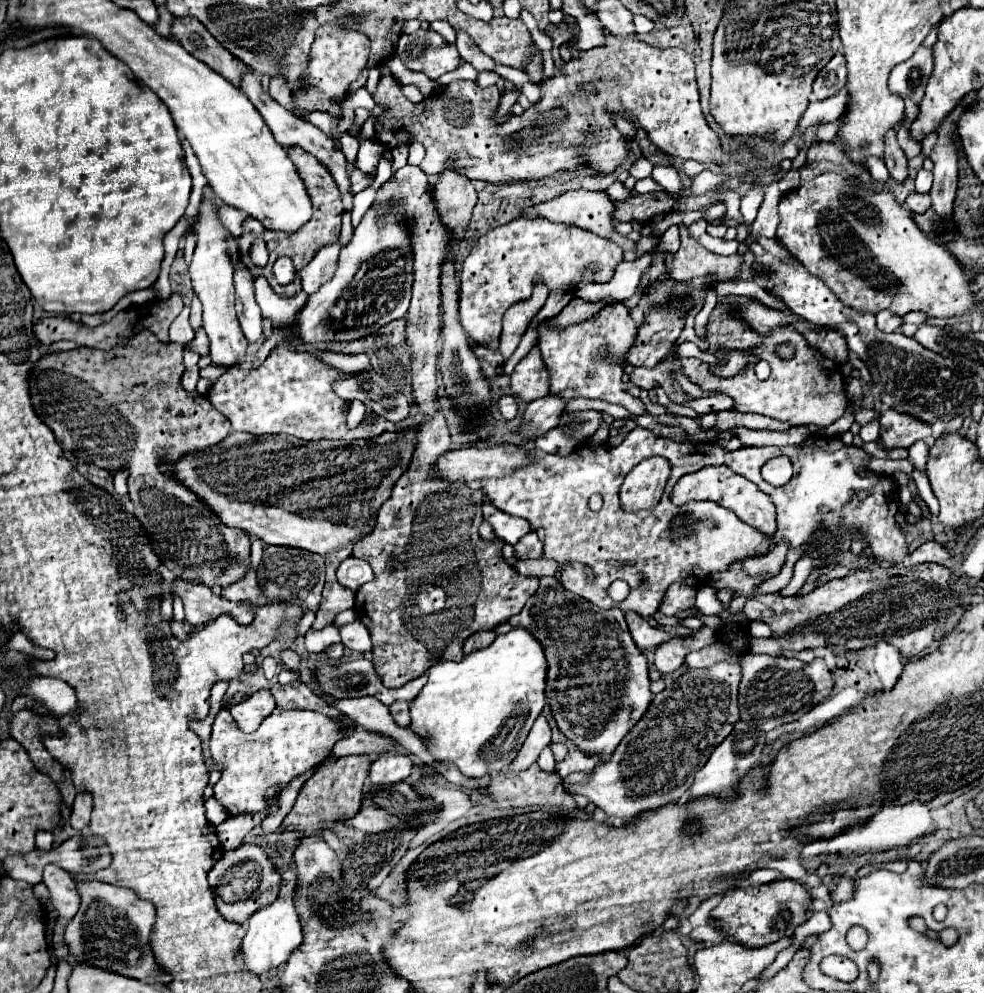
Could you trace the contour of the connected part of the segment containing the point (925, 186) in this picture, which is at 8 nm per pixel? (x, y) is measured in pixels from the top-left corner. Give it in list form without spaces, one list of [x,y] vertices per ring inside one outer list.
[[[922,168],[916,176],[916,192],[930,192],[930,188],[932,188],[932,172]]]

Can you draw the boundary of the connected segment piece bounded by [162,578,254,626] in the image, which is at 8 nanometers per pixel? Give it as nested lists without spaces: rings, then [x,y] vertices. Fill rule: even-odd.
[[[162,578],[162,588],[170,590],[172,598],[180,596],[186,620],[190,624],[200,624],[206,620],[216,620],[219,616],[227,613],[239,624],[249,625],[254,618],[254,612],[249,607],[242,607],[237,602],[231,602],[220,595],[212,594],[211,588],[202,584],[192,584],[184,580],[166,580]]]

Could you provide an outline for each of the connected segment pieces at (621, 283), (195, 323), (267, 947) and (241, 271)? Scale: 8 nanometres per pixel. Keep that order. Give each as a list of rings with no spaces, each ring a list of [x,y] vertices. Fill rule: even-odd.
[[[646,252],[642,254],[642,258],[634,260],[634,262],[620,262],[614,278],[606,284],[592,284],[592,282],[582,282],[574,288],[574,294],[580,296],[586,302],[602,302],[602,300],[628,300],[640,284],[640,278],[644,276],[644,272],[652,266],[656,254],[654,252]]]
[[[192,300],[192,312],[190,312],[190,324],[194,330],[202,328],[202,304],[200,300]]]
[[[274,900],[270,906],[260,908],[250,920],[248,920],[248,932],[242,938],[240,944],[240,958],[244,960],[246,972],[260,976],[268,970],[276,970],[282,962],[288,960],[290,952],[302,944],[302,928],[298,922],[298,914],[294,910],[294,902],[290,900]]]
[[[238,264],[234,272],[234,286],[236,286],[236,314],[242,326],[242,332],[248,342],[256,342],[262,338],[262,314],[260,306],[254,300],[252,288],[254,276],[248,272],[244,264]]]

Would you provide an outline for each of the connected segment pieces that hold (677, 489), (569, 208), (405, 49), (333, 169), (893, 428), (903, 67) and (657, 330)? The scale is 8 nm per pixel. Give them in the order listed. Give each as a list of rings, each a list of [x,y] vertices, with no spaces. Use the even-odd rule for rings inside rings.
[[[706,466],[698,472],[682,476],[672,490],[672,502],[680,506],[688,500],[714,500],[720,506],[730,508],[742,522],[762,530],[764,534],[772,534],[776,530],[776,512],[774,512],[774,504],[770,502],[770,498],[764,492],[760,492],[756,484],[734,474],[726,466]]]
[[[572,190],[554,200],[532,206],[524,212],[524,216],[536,218],[544,216],[552,222],[574,224],[584,230],[590,230],[602,238],[610,238],[614,234],[614,202],[606,192],[590,192],[590,190]]]
[[[418,30],[410,36],[402,34],[396,44],[396,56],[406,68],[424,72],[432,80],[454,70],[462,62],[456,46],[448,46],[434,30]]]
[[[250,70],[250,72],[242,78],[240,86],[242,86],[242,90],[246,92],[246,96],[250,98],[250,102],[256,106],[256,110],[260,112],[260,116],[264,118],[266,126],[270,128],[270,132],[274,134],[274,138],[276,138],[278,144],[282,144],[282,146],[300,146],[300,148],[304,148],[306,152],[310,152],[312,156],[316,156],[316,158],[330,170],[330,174],[334,176],[334,180],[336,180],[336,184],[338,184],[338,188],[340,188],[344,210],[346,210],[346,212],[352,212],[354,194],[350,192],[350,176],[348,176],[348,170],[346,170],[346,158],[344,158],[342,150],[338,150],[338,148],[334,146],[334,142],[332,142],[322,130],[318,130],[318,128],[312,126],[310,122],[298,118],[296,114],[288,112],[288,110],[282,108],[278,102],[274,102],[268,94],[264,94],[264,92],[262,92],[262,86],[260,86],[260,76],[258,76],[256,72]]]
[[[888,410],[880,418],[880,440],[884,448],[908,448],[930,434],[930,424],[922,424],[922,420],[914,420],[914,416],[902,416],[902,412]]]
[[[920,46],[912,58],[898,64],[888,80],[890,92],[904,100],[912,100],[914,104],[920,104],[926,88],[926,80],[932,72],[932,48]]]
[[[652,308],[638,330],[638,338],[628,354],[628,364],[654,368],[654,364],[660,364],[668,356],[682,328],[684,320],[678,316],[676,308]]]

